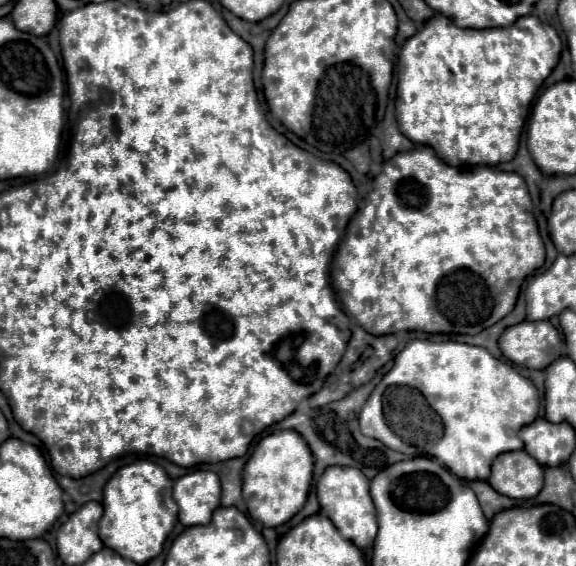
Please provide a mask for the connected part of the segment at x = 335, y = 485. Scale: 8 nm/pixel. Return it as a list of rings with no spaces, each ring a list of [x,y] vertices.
[[[327,467],[327,471],[317,481],[317,499],[321,511],[331,519],[337,531],[355,543],[359,549],[369,549],[377,535],[375,523],[375,505],[371,503],[371,495],[367,491],[369,479],[355,467]]]

